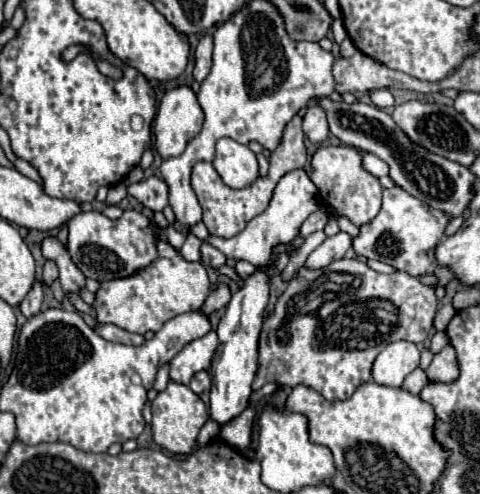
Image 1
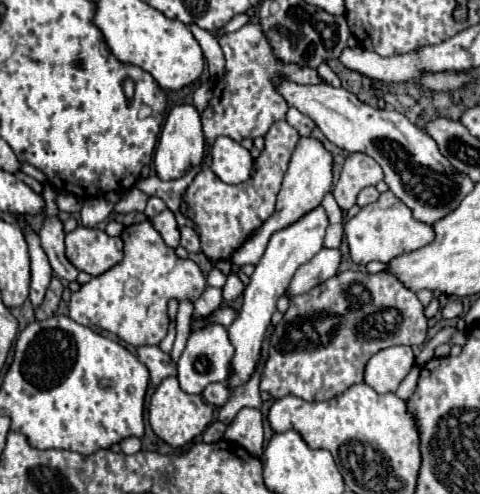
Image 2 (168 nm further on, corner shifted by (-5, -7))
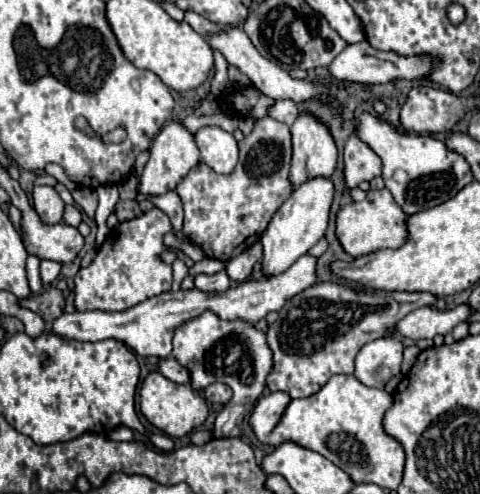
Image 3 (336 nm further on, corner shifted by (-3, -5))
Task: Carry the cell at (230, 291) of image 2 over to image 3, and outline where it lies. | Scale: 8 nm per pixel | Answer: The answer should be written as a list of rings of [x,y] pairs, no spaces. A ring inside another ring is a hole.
[[[256,242],[248,250],[244,250],[244,254],[240,254],[236,258],[230,258],[226,262],[226,274],[230,276],[232,282],[244,282],[250,276],[252,266],[260,258],[262,258],[262,246],[260,246],[260,242]]]

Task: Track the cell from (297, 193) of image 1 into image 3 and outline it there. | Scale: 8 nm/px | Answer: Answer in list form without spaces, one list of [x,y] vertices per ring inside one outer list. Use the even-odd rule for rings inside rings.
[[[308,114],[292,126],[292,190],[312,178],[330,178],[338,160],[338,150],[328,128]]]

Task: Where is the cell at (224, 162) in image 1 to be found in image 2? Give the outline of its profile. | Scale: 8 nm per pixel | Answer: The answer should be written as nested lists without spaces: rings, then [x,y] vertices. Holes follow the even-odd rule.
[[[218,136],[212,144],[212,172],[226,184],[240,184],[250,178],[252,156],[236,140]]]

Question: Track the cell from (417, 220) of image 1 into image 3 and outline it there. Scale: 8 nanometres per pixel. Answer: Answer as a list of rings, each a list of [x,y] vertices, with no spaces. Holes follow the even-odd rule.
[[[370,190],[362,202],[352,202],[344,206],[336,216],[336,236],[344,250],[352,256],[366,256],[382,248],[400,248],[408,242],[408,216],[400,206],[396,206],[392,194],[382,190]]]

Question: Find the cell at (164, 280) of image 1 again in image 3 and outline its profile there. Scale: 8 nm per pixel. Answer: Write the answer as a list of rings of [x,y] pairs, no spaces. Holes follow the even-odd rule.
[[[152,208],[134,220],[120,222],[98,248],[92,264],[78,270],[74,278],[74,308],[80,312],[124,312],[152,296],[168,292],[172,286],[172,266],[162,262],[160,254],[167,250],[162,238],[170,230],[172,226],[168,216],[158,208]]]

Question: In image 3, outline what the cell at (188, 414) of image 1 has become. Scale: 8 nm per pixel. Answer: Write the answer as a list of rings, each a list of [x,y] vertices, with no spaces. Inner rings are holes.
[[[160,372],[148,374],[148,378],[142,382],[140,388],[140,412],[146,416],[146,420],[162,430],[164,434],[172,438],[182,438],[192,434],[208,416],[208,406],[204,398],[192,390],[186,384],[176,384],[168,378],[164,378]]]

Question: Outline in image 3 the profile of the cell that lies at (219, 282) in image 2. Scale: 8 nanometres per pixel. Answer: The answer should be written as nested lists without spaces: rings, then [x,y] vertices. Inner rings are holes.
[[[205,257],[202,261],[195,263],[194,266],[189,268],[187,276],[181,283],[182,290],[191,290],[191,281],[200,273],[206,273],[209,275],[215,274],[225,267],[224,262],[215,259]]]

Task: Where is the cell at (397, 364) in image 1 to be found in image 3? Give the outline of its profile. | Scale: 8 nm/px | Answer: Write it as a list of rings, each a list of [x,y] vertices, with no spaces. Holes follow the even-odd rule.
[[[380,338],[368,342],[356,356],[354,376],[372,388],[384,388],[390,378],[400,374],[404,346],[400,338]]]

